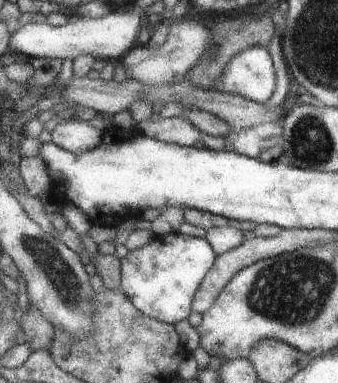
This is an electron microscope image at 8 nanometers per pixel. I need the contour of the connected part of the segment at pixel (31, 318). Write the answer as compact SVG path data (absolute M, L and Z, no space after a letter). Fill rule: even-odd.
M29 303L30 310L23 318L23 331L34 351L40 349L50 351L56 340L57 328L36 305Z

